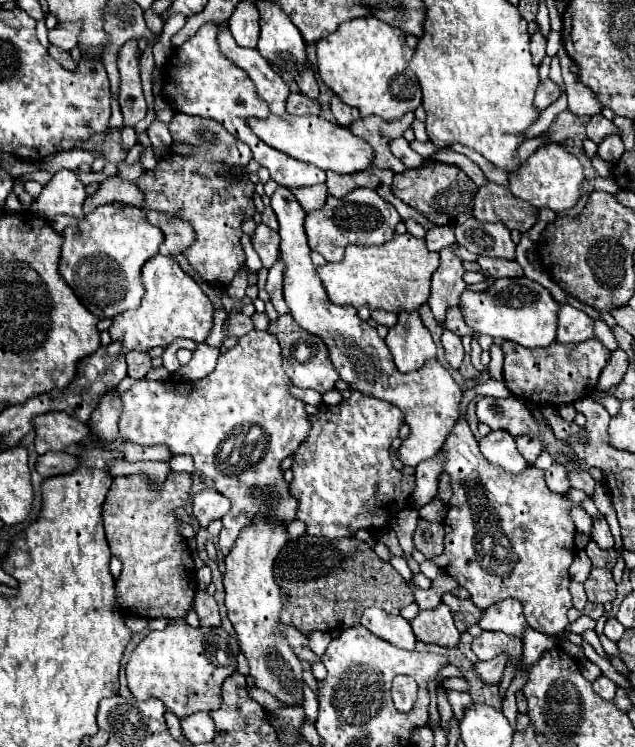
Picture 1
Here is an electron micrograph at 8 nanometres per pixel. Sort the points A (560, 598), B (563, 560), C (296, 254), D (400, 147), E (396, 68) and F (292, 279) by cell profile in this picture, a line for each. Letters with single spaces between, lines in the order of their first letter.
A B
C F
D
E

